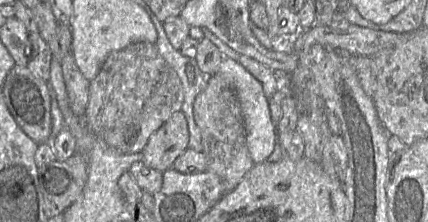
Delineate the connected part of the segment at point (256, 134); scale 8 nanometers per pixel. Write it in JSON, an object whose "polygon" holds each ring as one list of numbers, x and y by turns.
{"polygon":[[224,57,216,74,226,77,236,92,244,119,247,146,255,165,266,161,277,142,277,126,271,119,269,99,264,94,262,84,237,60,227,57]]}

